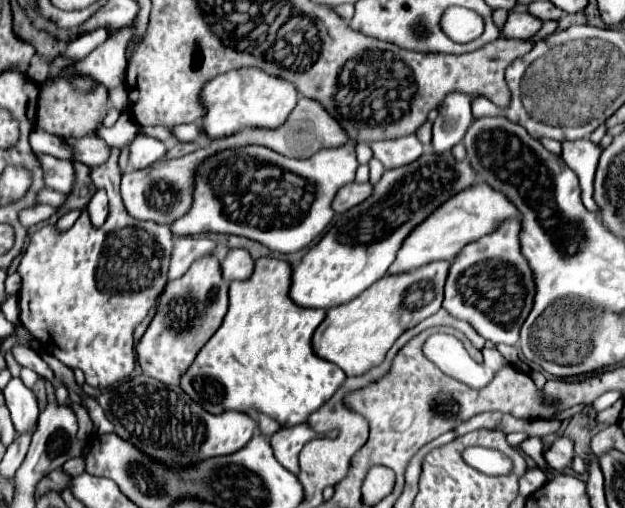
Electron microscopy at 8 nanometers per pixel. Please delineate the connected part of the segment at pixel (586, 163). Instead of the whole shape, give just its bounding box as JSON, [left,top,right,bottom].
[563,138,601,210]

